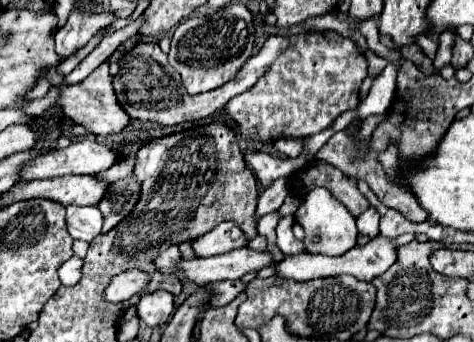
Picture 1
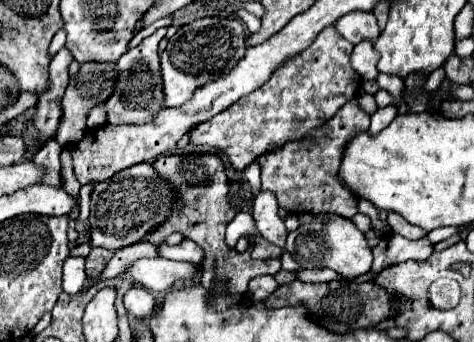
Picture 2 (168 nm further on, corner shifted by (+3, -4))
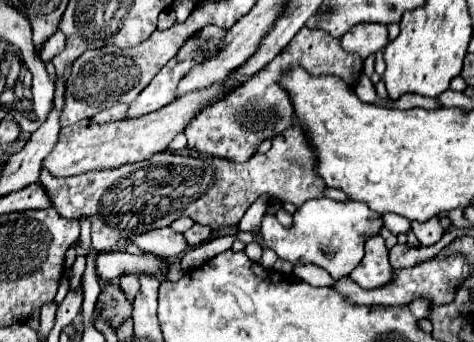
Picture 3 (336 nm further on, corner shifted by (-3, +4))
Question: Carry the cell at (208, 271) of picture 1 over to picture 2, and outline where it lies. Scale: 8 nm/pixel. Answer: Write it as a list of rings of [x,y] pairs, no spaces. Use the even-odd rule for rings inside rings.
[[[137,260],[129,270],[135,284],[149,288],[151,292],[165,292],[173,286],[175,280],[191,280],[199,274],[199,268],[189,262],[175,260]]]

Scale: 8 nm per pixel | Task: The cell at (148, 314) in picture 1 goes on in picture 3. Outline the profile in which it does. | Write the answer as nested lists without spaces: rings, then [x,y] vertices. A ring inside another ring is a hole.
[[[123,274],[119,278],[119,288],[123,288],[123,292],[129,300],[133,300],[133,296],[137,296],[137,292],[139,292],[139,278],[135,274]]]

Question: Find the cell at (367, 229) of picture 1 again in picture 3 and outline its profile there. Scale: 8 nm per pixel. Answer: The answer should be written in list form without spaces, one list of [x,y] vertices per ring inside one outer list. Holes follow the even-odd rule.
[[[315,198],[307,200],[297,212],[293,214],[293,224],[289,228],[281,226],[275,216],[265,214],[263,216],[263,226],[261,226],[261,236],[263,244],[275,254],[293,264],[315,264],[323,270],[327,270],[333,280],[341,280],[351,274],[355,264],[361,262],[363,258],[363,246],[365,240],[371,236],[377,236],[379,230],[383,228],[383,220],[377,212],[371,212],[367,204],[363,202],[335,202],[329,198]]]

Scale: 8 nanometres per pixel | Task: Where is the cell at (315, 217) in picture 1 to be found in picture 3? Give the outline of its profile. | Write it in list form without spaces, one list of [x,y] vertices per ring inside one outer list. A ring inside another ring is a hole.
[[[381,236],[367,240],[365,256],[361,264],[351,272],[351,280],[367,290],[381,288],[387,284],[387,280],[393,280],[393,268],[389,264],[389,250]]]

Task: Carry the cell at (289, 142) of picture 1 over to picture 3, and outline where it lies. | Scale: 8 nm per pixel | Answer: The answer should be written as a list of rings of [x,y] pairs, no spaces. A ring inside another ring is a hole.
[[[431,218],[431,220],[423,222],[423,224],[411,222],[411,230],[417,236],[417,240],[421,242],[421,246],[431,246],[431,244],[439,242],[441,236],[443,236],[443,232],[445,232],[441,228],[441,224],[439,224],[439,218]]]

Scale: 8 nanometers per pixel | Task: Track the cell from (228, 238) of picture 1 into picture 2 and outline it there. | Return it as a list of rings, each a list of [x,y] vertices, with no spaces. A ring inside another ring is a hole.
[[[183,240],[179,246],[161,244],[159,250],[161,250],[161,256],[163,258],[169,258],[169,260],[181,260],[181,262],[201,264],[203,258],[205,258],[203,248],[197,242],[193,242],[193,240]]]

